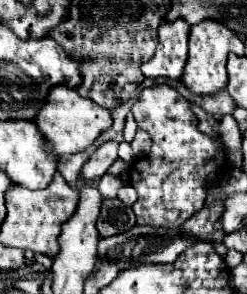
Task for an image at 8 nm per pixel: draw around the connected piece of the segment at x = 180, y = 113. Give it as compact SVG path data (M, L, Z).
M154 85L140 93L132 105L134 119L142 131L152 137L152 151L148 157L132 163L128 177L138 191L138 201L132 205L138 225L152 227L180 227L206 203L206 177L224 167L228 171L224 145L212 141L198 131L198 119L172 87Z

